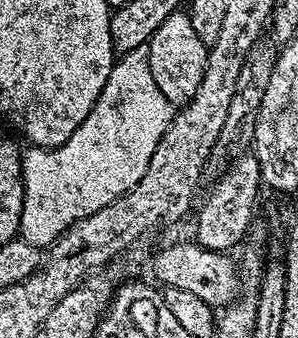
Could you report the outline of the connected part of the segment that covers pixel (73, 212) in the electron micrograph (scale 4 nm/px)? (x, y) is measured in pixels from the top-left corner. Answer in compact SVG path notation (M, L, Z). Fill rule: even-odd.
M141 46L121 55L115 61L108 76L108 84L104 84L104 92L100 92L92 112L84 124L72 132L70 139L63 146L53 148L31 145L30 151L22 154L24 208L18 225L20 237L36 247L49 247L72 223L92 216L92 212L100 212L100 208L112 204L120 195L127 194L140 180L140 176L144 176L148 160L152 160L152 152L156 152L156 144L160 144L160 136L164 136L171 117L169 100L164 92L160 92L160 88L156 88L156 80L152 80L149 49Z

